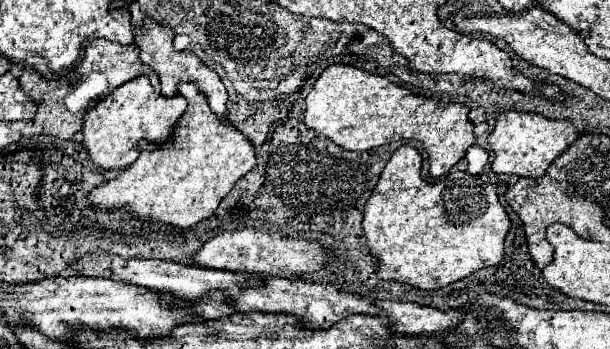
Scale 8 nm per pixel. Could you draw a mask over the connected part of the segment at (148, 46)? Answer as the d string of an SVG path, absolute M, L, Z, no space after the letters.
M150 18L144 20L144 28L142 32L134 32L136 36L136 46L140 48L140 60L144 64L148 64L160 78L160 84L162 84L162 94L164 96L176 96L178 94L178 84L180 82L192 82L200 88L200 92L208 98L208 106L212 108L212 112L220 118L220 120L226 120L228 118L228 108L226 108L226 102L228 102L228 92L220 80L220 76L210 70L206 64L202 64L194 54L190 52L174 52L174 46L172 46L172 38L174 38L174 32L172 30L166 30L158 24L154 24Z

